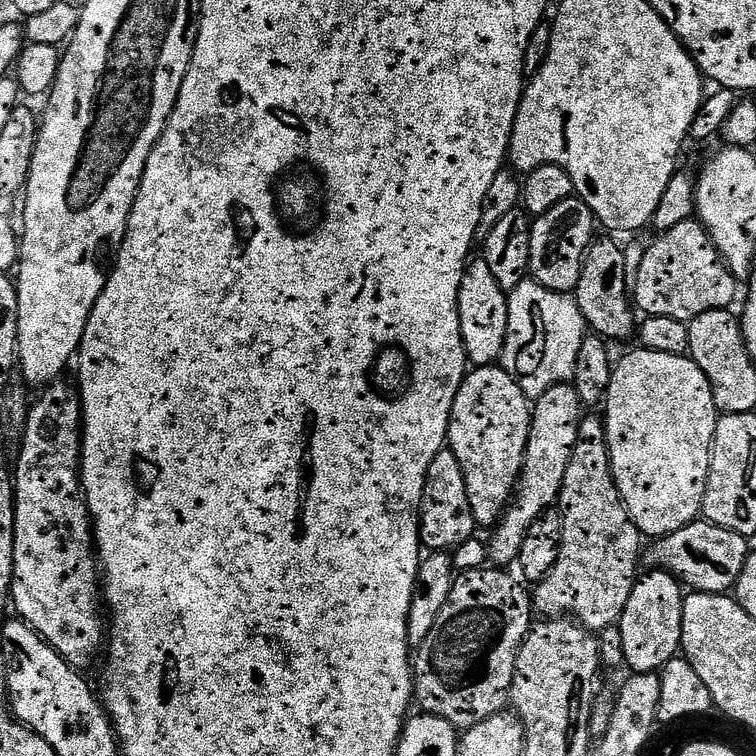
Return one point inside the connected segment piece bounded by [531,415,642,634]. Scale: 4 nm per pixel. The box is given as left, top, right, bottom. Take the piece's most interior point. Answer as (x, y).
(595, 574)

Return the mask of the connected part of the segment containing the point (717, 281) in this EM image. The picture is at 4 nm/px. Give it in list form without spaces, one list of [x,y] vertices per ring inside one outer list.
[[[699,220],[678,222],[674,230],[666,230],[655,238],[636,268],[634,304],[641,313],[687,322],[710,310],[733,307],[738,281]]]

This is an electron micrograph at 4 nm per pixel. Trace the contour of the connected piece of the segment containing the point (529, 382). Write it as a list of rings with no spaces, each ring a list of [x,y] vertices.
[[[525,278],[513,292],[508,293],[508,329],[502,366],[514,378],[514,382],[518,382],[528,401],[534,402],[556,384],[571,381],[574,362],[578,362],[578,349],[582,346],[585,335],[583,314],[579,312],[579,306],[569,293],[555,292],[531,278]]]

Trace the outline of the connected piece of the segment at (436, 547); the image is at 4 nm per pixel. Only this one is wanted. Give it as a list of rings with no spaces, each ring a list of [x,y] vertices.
[[[445,446],[441,452],[434,454],[434,462],[430,462],[430,470],[426,470],[426,490],[422,490],[420,503],[420,542],[429,553],[447,552],[460,548],[467,540],[475,537],[478,525],[470,510],[470,498],[466,494],[466,478],[462,474],[462,466],[458,466],[458,458],[451,448]]]

